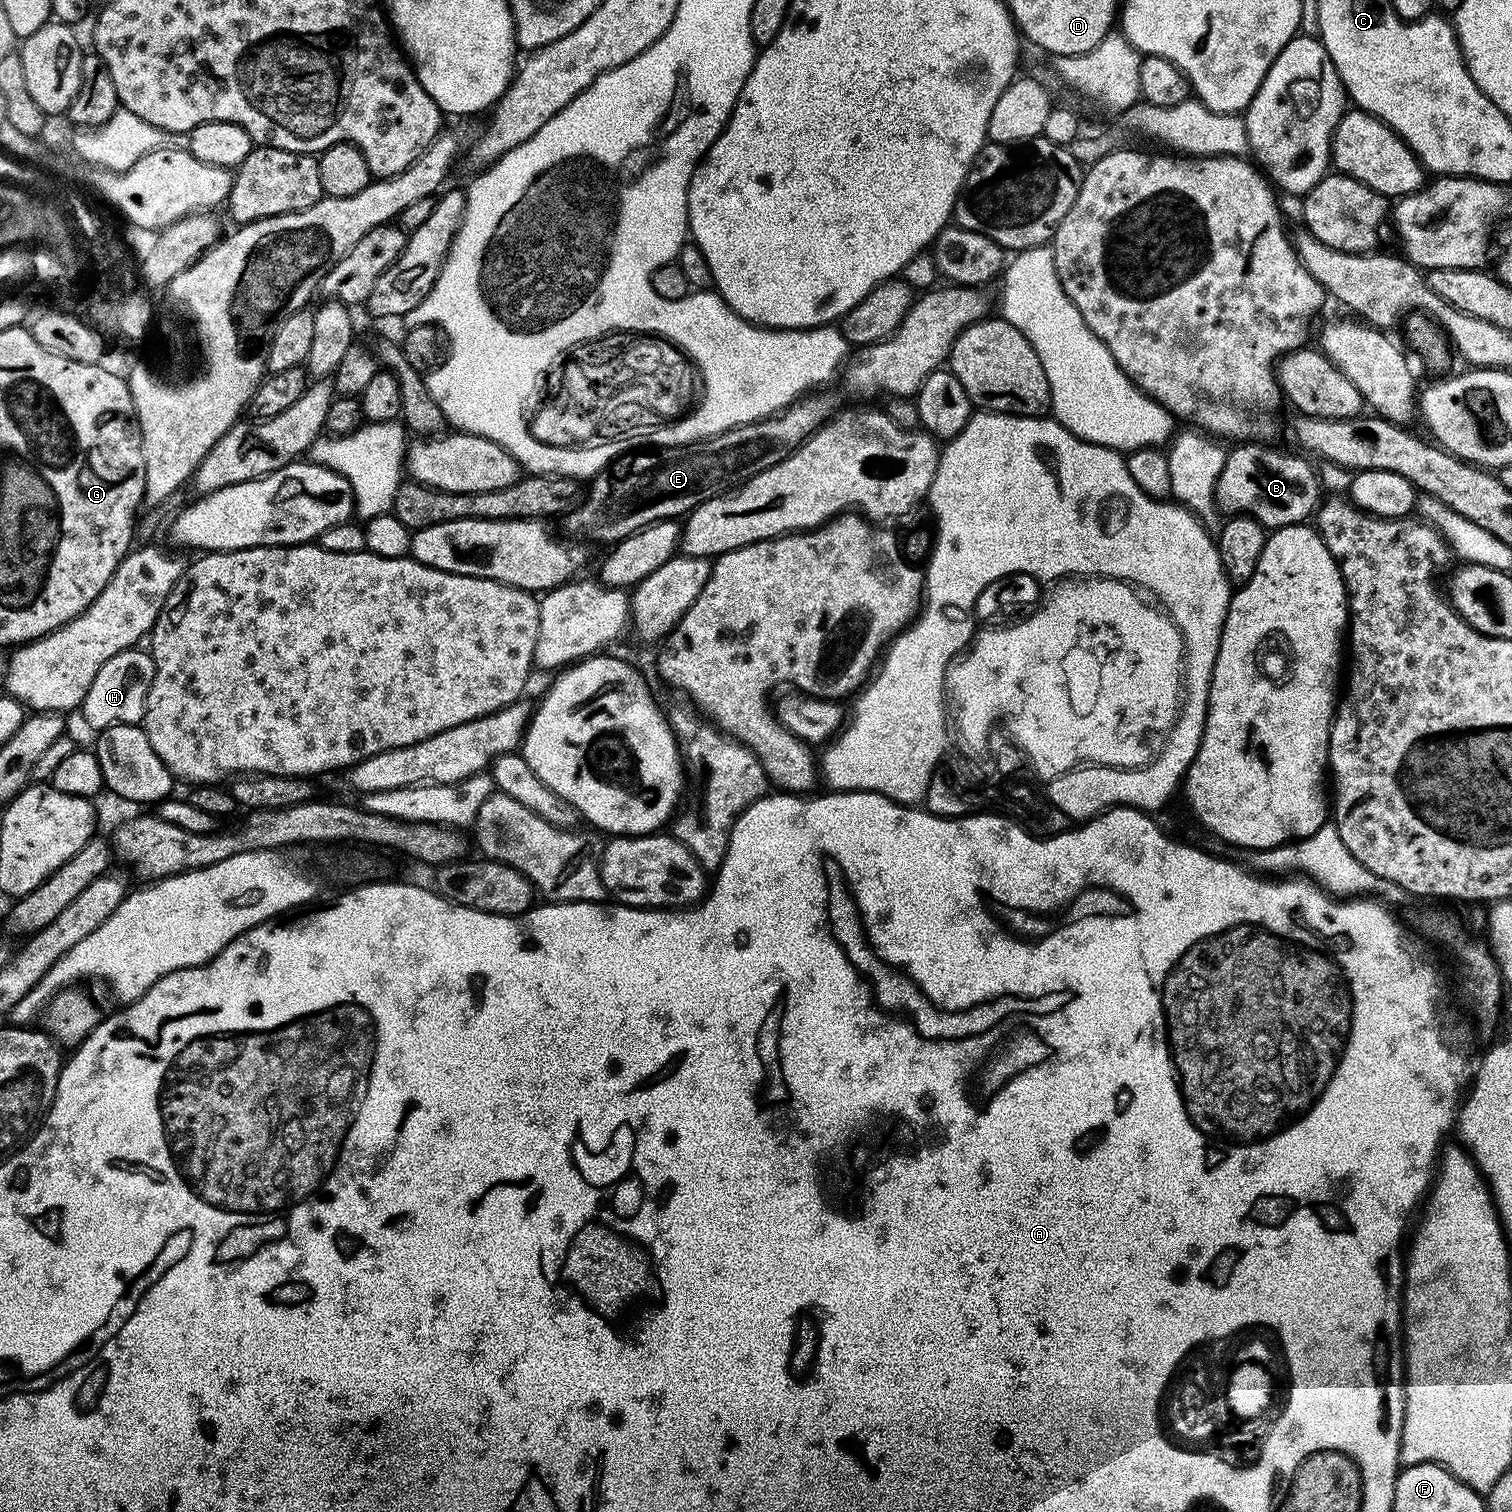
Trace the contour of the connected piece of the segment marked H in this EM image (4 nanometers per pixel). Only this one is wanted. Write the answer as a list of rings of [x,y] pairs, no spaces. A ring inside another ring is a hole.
[[[147,651],[119,652],[90,682],[90,690],[82,705],[84,720],[93,730],[109,728],[115,724],[140,724],[144,719],[144,707],[148,691],[154,682],[154,662]]]

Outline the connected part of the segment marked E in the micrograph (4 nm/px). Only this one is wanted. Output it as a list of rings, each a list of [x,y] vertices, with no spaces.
[[[820,394],[805,395],[796,403],[788,405],[782,414],[770,416],[766,420],[759,420],[753,424],[744,424],[741,428],[731,428],[729,432],[711,436],[708,440],[700,440],[697,444],[687,444],[681,448],[636,450],[631,454],[616,457],[603,472],[592,477],[590,481],[592,489],[589,492],[587,489],[583,499],[567,513],[569,530],[576,535],[573,537],[581,541],[597,540],[598,543],[604,544],[603,546],[611,546],[617,540],[625,540],[630,534],[642,530],[648,524],[656,523],[657,520],[683,517],[702,502],[720,496],[729,488],[741,484],[743,480],[749,480],[757,472],[782,462],[813,432],[821,428],[833,415],[834,408],[828,405],[826,397],[816,395]]]

